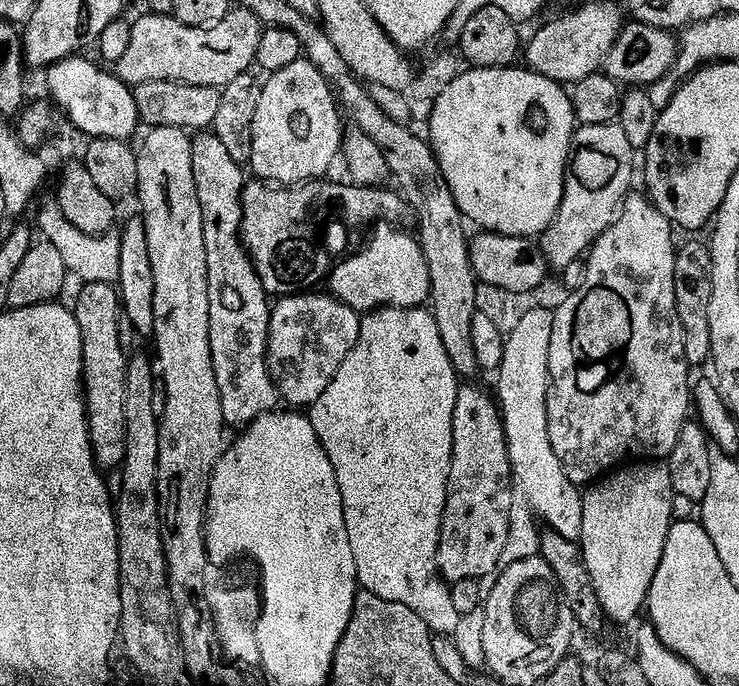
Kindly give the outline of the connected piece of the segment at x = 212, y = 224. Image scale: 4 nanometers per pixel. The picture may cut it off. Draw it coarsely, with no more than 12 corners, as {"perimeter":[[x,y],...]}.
{"perimeter":[[193,139],[225,425],[277,407],[270,297],[240,234],[245,169]]}

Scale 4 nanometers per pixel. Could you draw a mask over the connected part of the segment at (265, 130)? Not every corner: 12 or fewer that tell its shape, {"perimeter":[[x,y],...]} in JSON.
{"perimeter":[[306,58],[263,81],[250,168],[276,186],[327,177],[346,132]]}

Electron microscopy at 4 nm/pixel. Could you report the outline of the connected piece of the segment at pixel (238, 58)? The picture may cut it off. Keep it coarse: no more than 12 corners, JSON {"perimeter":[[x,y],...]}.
{"perimeter":[[144,14],[114,65],[129,86],[222,90],[256,64],[262,25]]}

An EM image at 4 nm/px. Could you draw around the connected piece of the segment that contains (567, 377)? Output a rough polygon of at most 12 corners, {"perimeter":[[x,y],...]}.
{"perimeter":[[629,195],[555,309],[574,485],[689,423],[674,225]]}

